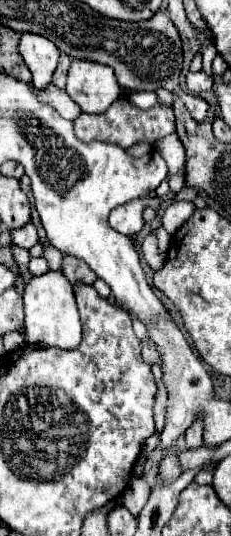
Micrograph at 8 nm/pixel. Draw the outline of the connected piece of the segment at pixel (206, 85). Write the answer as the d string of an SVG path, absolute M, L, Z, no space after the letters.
M200 70L200 72L188 72L188 74L186 74L186 84L188 84L188 90L190 90L190 92L200 94L200 92L204 92L204 90L210 90L212 78L210 78L204 70Z

